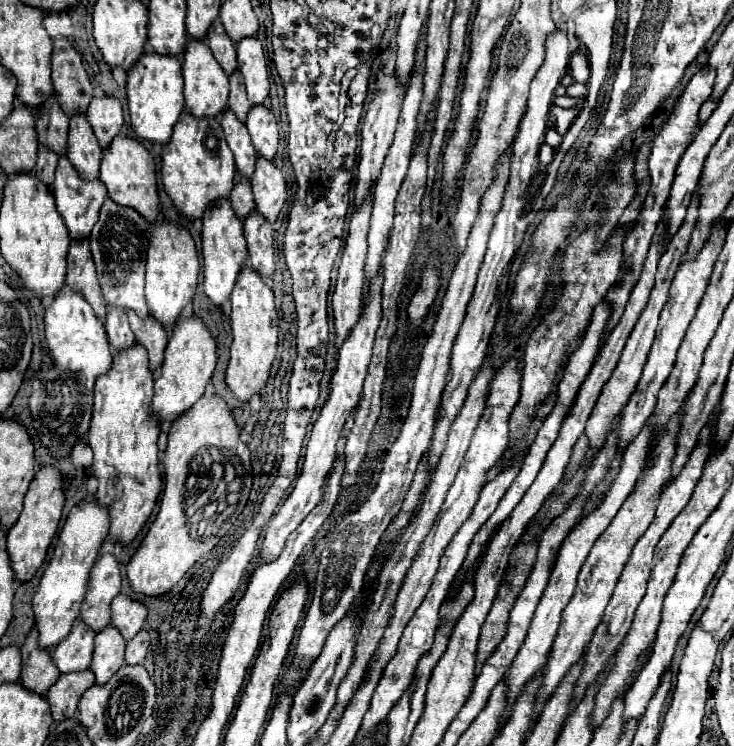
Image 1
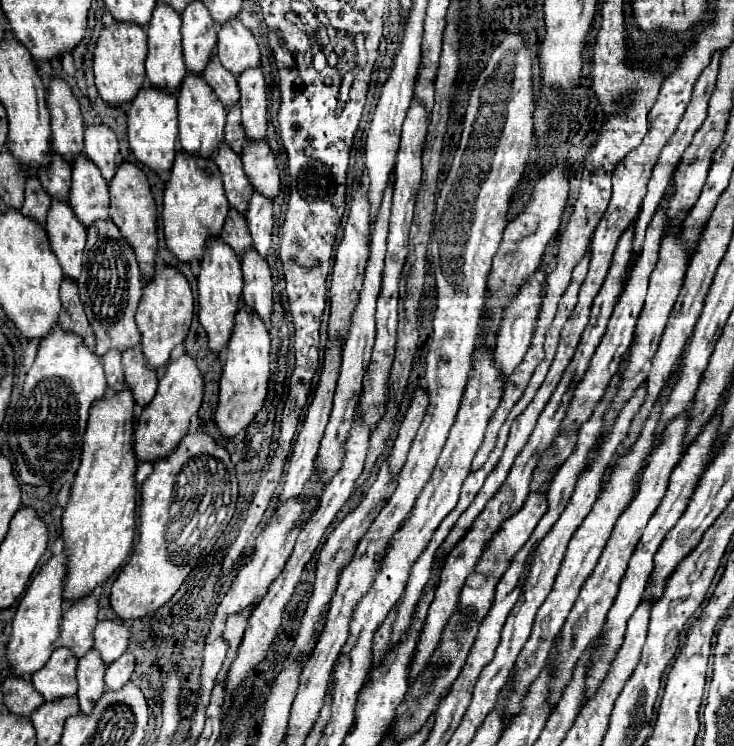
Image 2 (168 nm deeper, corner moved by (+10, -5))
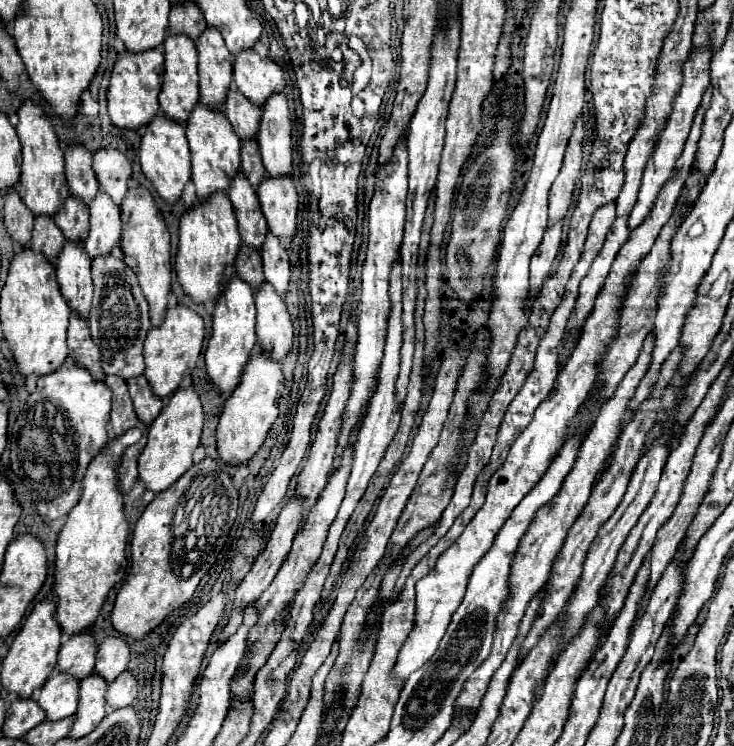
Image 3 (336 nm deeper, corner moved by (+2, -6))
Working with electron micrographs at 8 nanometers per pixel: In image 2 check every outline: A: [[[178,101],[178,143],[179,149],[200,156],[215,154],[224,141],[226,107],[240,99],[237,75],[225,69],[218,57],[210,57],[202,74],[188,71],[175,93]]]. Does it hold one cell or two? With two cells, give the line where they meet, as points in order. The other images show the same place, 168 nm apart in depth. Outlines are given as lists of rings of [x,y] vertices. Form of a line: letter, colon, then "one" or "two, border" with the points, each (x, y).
A: two, border (202, 74), (204, 81), (225, 107)

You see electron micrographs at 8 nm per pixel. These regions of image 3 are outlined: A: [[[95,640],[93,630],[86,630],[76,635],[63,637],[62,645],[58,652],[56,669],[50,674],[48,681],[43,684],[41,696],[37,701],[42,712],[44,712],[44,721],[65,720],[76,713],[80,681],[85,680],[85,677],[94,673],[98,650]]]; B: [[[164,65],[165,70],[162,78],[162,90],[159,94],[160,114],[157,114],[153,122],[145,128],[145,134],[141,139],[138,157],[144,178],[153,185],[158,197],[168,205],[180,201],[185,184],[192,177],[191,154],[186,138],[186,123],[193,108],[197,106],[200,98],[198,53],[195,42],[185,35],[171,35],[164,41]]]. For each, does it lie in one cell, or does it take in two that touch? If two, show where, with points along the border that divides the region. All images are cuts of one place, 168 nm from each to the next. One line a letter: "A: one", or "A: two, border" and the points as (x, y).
A: two, border (56, 667), (59, 671), (71, 675), (79, 682)
B: two, border (160, 114), (162, 113), (168, 118), (179, 122), (184, 127)

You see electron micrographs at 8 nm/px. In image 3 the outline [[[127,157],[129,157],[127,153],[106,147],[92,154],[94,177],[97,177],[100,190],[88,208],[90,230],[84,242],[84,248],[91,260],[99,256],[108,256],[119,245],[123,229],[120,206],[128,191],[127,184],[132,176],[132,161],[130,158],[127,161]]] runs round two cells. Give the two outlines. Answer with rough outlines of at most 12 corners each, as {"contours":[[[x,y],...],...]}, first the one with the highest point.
{"contours":[[[115,148],[92,154],[100,190],[120,207],[132,161]],[[102,190],[88,210],[92,260],[119,245],[120,207]]]}

